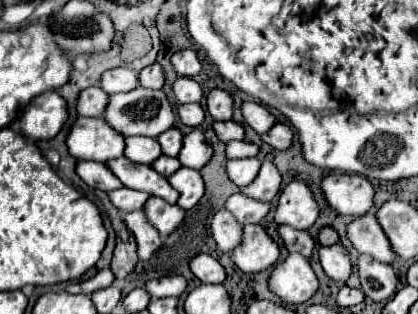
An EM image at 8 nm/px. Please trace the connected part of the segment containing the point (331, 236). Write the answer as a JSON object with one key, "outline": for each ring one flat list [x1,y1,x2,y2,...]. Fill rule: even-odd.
{"outline":[[323,227,323,229,319,231,319,243,321,243,321,245,339,243,339,233,337,233,333,227]]}

